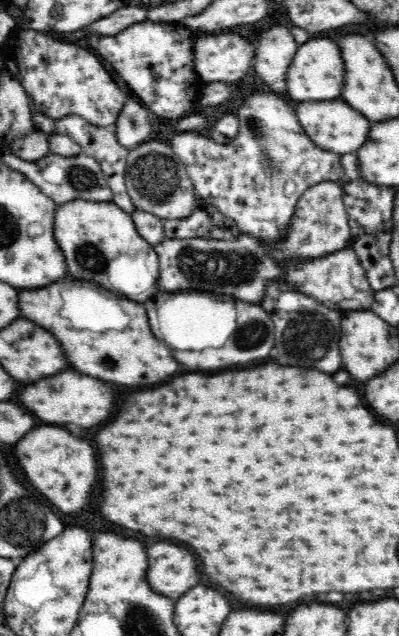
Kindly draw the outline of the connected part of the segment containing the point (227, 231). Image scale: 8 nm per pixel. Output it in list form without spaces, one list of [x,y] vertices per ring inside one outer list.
[[[195,195],[195,209],[191,215],[162,222],[168,239],[201,237],[234,240],[242,234],[232,219],[225,217],[214,205],[198,195]]]

